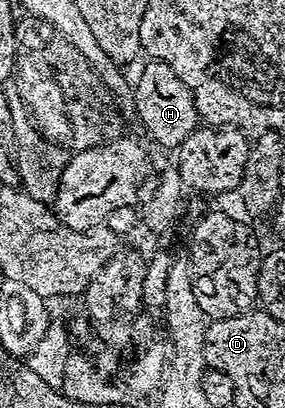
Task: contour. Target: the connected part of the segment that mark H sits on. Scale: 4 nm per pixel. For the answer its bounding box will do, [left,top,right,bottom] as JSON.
[134,60,201,149]

